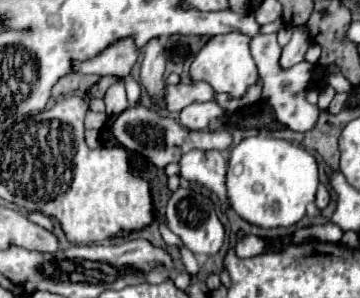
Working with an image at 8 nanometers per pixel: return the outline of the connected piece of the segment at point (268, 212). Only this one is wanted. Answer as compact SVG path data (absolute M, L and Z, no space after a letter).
M248 137L230 153L226 173L228 201L232 209L248 223L264 229L292 227L306 215L306 207L314 201L318 189L316 159L300 145L284 139Z

